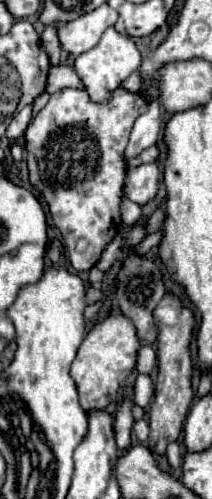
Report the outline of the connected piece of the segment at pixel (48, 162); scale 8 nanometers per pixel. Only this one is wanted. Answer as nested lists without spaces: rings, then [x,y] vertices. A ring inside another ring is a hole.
[[[123,87],[115,89],[107,103],[91,103],[85,91],[59,91],[51,95],[49,103],[35,115],[27,133],[25,133],[25,151],[29,167],[29,183],[43,195],[49,205],[51,219],[63,237],[67,257],[75,271],[89,271],[101,259],[107,243],[117,235],[121,227],[119,203],[123,197],[125,183],[125,163],[123,151],[135,119],[147,111],[147,99],[139,93],[125,91]],[[79,241],[85,241],[85,247],[79,251]]]

